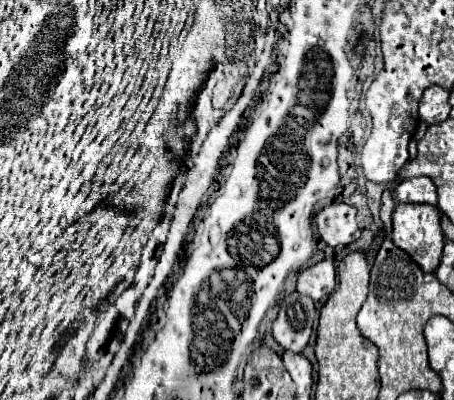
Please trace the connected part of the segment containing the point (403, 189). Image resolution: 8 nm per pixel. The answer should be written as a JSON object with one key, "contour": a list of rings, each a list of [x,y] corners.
{"contour":[[[412,177],[392,191],[394,203],[430,203],[436,205],[436,187],[428,177]]]}

